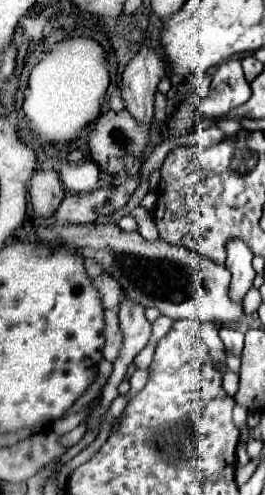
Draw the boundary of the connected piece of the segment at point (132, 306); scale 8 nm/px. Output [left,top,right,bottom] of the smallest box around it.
[88,299,151,429]

